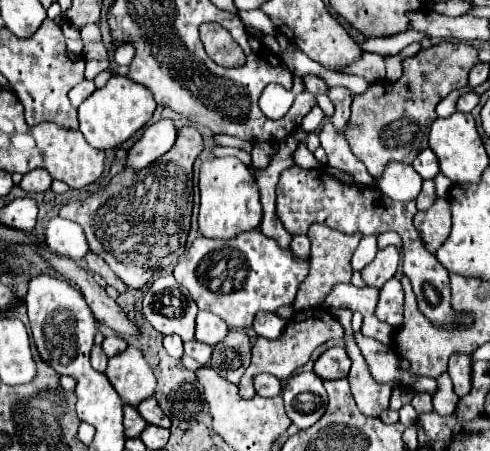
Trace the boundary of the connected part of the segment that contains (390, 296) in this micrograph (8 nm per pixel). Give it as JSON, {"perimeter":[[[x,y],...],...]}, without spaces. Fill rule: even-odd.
{"perimeter":[[[392,278],[384,284],[382,294],[380,294],[380,304],[376,306],[376,316],[380,320],[398,326],[402,324],[404,318],[404,288],[400,278]]]}

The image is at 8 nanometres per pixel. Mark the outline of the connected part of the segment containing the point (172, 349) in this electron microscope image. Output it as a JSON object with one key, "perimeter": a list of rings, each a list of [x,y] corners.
{"perimeter":[[[164,336],[164,348],[168,350],[168,354],[170,356],[174,356],[174,358],[182,358],[182,354],[184,354],[184,348],[182,348],[182,340],[180,340],[180,336]]]}

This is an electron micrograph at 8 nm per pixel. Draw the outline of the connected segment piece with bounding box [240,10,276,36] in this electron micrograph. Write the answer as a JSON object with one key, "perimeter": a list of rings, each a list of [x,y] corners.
{"perimeter":[[[240,10],[240,18],[242,18],[248,26],[260,30],[260,32],[266,34],[266,36],[274,36],[274,34],[276,34],[274,24],[270,22],[270,18],[268,18],[262,10],[252,10],[252,12],[242,12],[242,10]]]}

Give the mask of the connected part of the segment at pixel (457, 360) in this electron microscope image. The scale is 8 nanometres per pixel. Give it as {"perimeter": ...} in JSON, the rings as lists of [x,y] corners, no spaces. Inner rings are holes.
{"perimeter":[[[454,354],[448,364],[448,374],[454,382],[454,392],[462,398],[472,388],[472,358],[466,354]]]}

